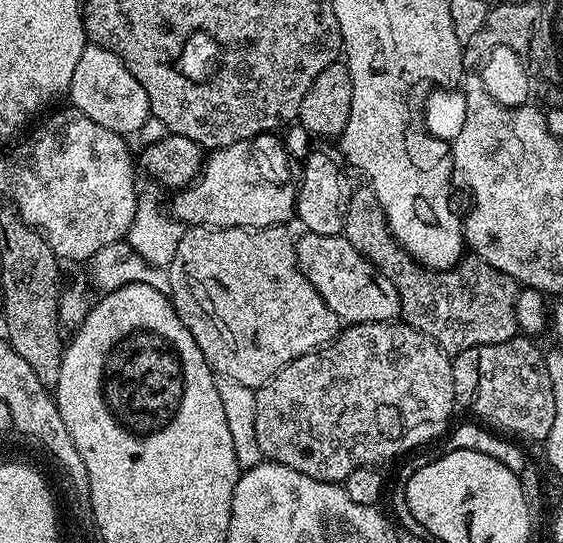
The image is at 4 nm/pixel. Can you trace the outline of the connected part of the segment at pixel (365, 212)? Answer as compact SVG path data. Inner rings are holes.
M363 185L349 192L342 229L352 249L372 261L372 265L396 285L402 306L401 318L438 344L447 355L453 357L476 345L508 341L519 334L516 297L520 284L508 277L508 273L500 273L500 269L477 257L463 258L447 271L434 271L418 263L391 233L373 187Z

